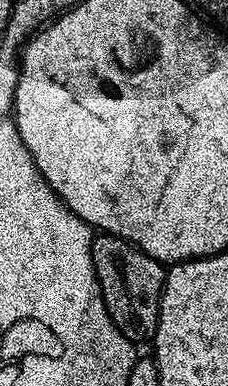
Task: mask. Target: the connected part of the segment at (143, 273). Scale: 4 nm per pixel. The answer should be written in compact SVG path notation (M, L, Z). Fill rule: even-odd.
M106 234L96 235L92 239L91 257L103 301L109 310L109 318L113 318L117 330L121 330L121 334L125 334L125 338L132 342L150 341L159 321L159 303L167 277L164 265L145 254L136 244L131 244L120 236Z

